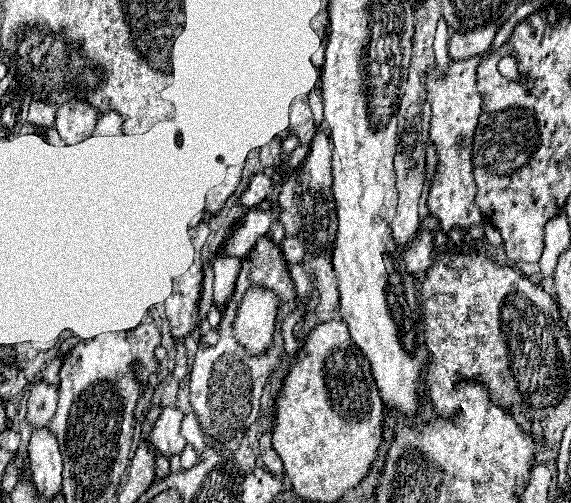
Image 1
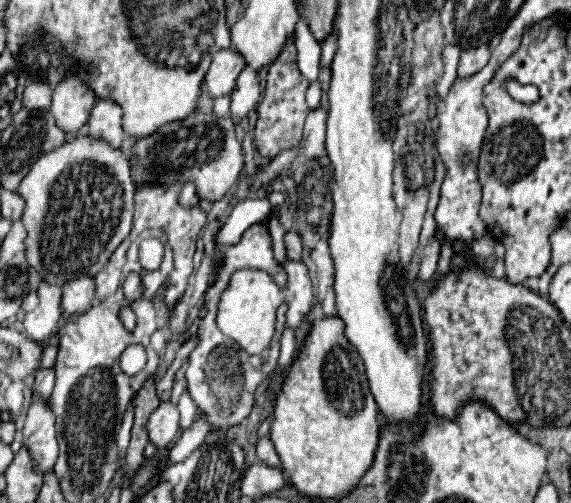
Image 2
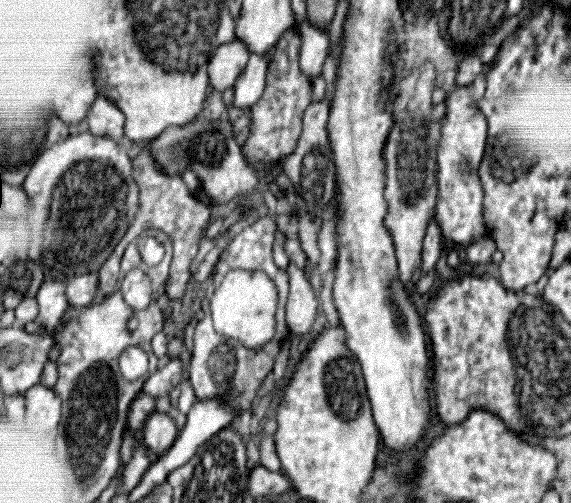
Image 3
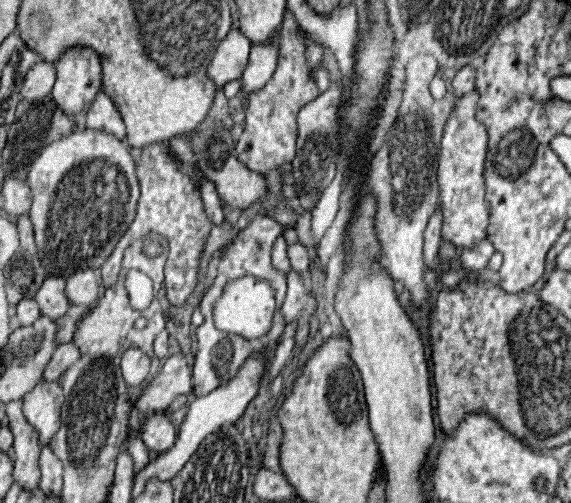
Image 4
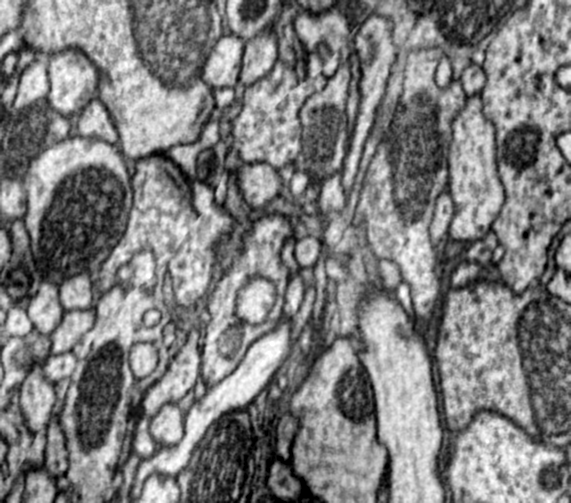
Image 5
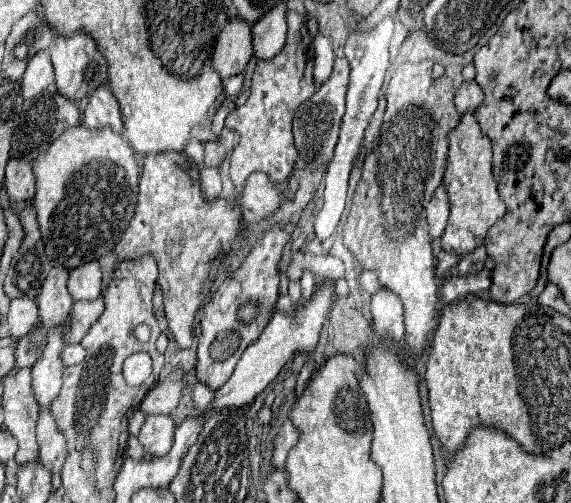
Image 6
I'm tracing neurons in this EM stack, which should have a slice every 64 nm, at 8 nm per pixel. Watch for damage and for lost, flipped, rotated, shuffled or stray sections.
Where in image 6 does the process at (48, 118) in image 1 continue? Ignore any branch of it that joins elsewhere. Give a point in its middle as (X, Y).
(40, 73)

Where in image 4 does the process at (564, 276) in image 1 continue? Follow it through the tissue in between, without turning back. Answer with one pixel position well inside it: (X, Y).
(570, 291)

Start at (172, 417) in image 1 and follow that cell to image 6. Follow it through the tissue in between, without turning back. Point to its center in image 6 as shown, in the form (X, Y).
(157, 435)

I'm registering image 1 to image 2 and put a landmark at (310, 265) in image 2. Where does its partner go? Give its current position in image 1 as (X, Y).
(315, 275)

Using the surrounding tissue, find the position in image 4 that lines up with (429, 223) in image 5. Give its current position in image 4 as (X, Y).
(422, 232)

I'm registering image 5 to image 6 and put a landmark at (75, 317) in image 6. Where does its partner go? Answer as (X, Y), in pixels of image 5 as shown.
(68, 326)

